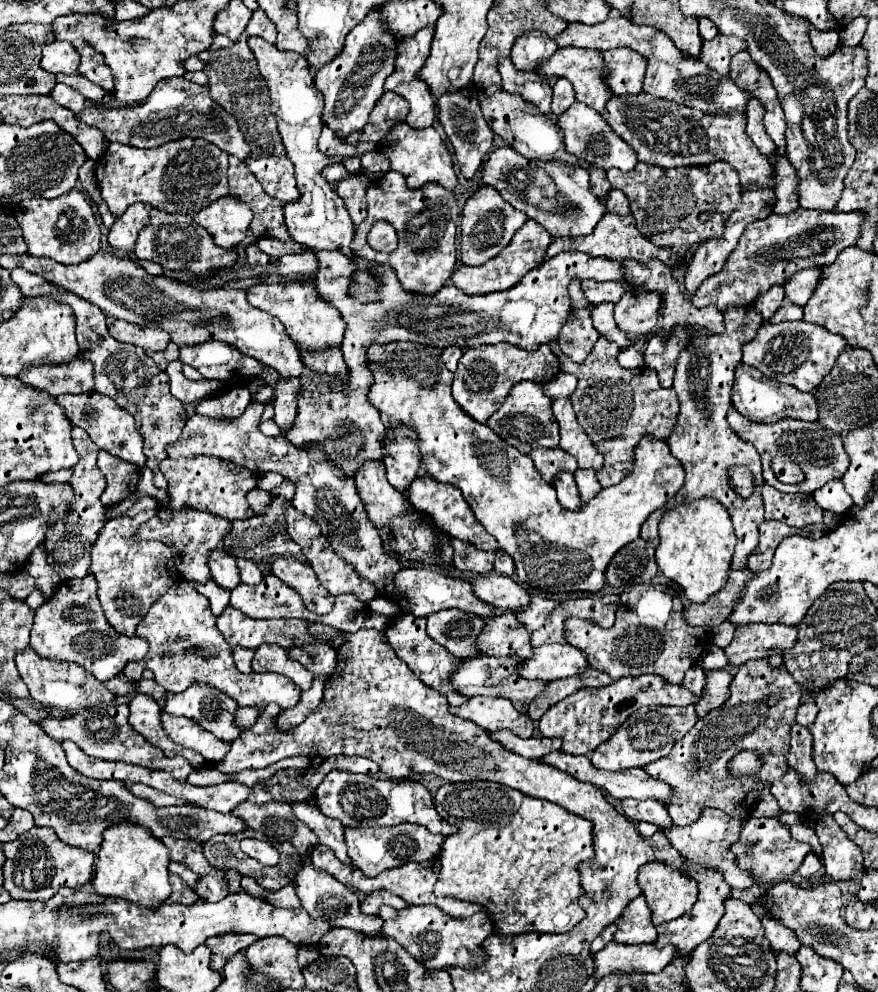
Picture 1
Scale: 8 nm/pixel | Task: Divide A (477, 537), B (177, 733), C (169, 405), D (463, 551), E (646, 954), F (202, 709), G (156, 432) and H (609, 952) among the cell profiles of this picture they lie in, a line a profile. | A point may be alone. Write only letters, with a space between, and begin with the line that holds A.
A
B
C G
D
E H
F

